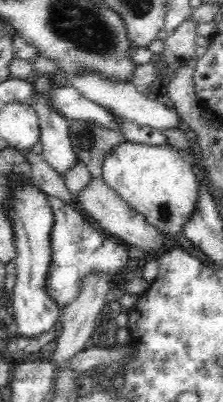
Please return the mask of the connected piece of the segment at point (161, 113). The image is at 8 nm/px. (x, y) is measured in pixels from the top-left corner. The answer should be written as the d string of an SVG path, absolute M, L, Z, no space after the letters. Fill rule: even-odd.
M79 73L69 78L72 85L91 102L104 106L111 113L129 118L141 126L151 126L151 128L163 131L164 129L179 129L181 119L174 109L166 107L165 104L151 99L143 93L137 91L133 83L119 83L101 77L101 75L89 75L89 73Z

